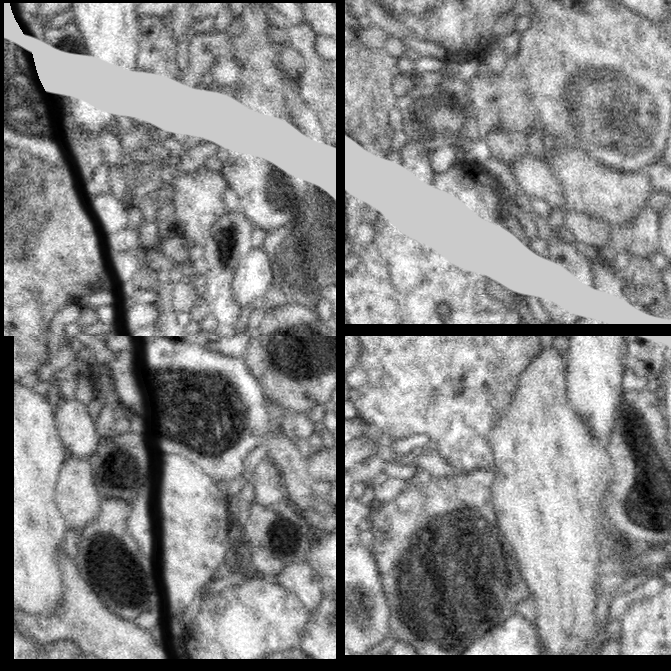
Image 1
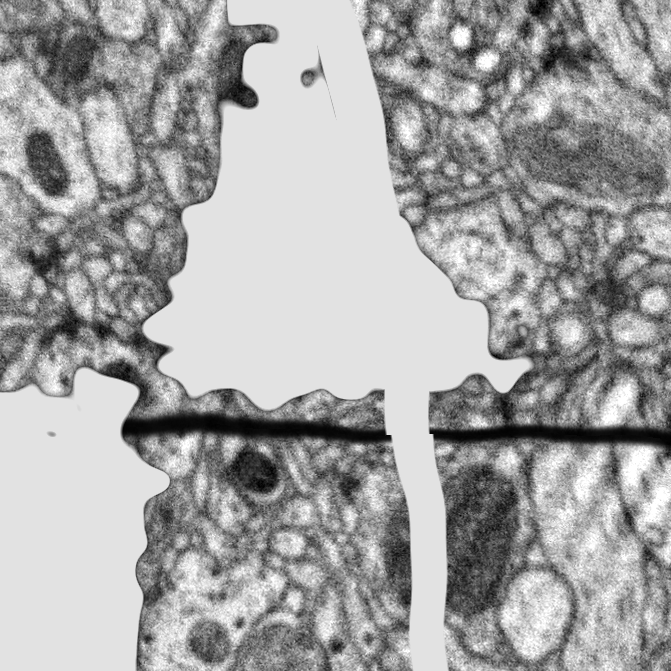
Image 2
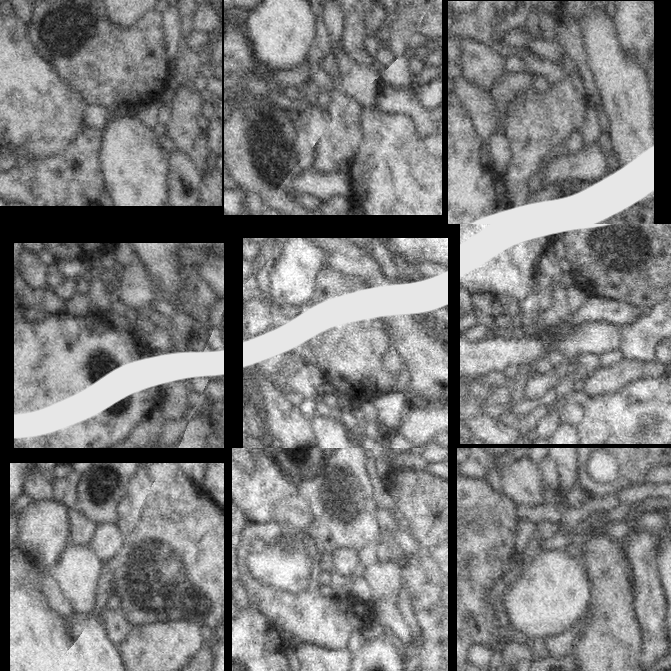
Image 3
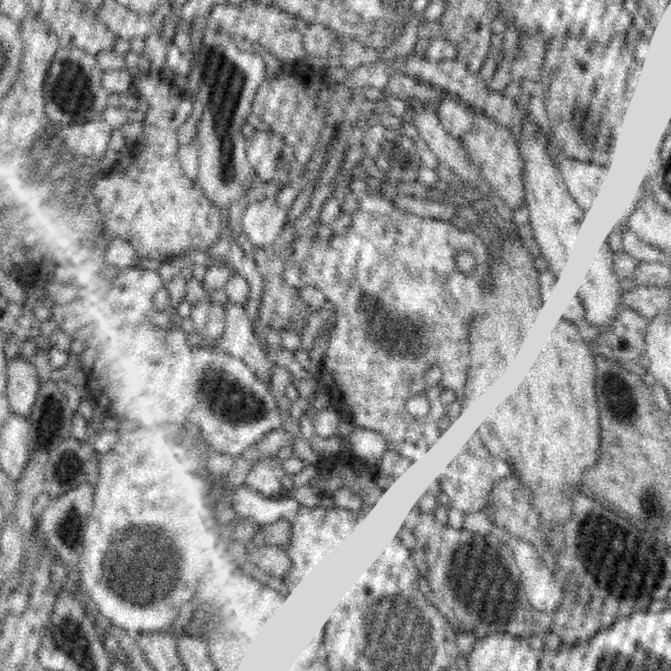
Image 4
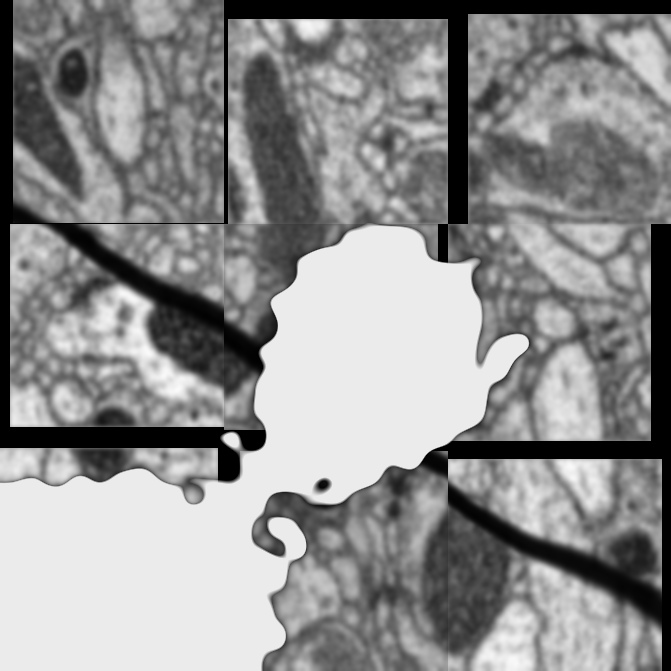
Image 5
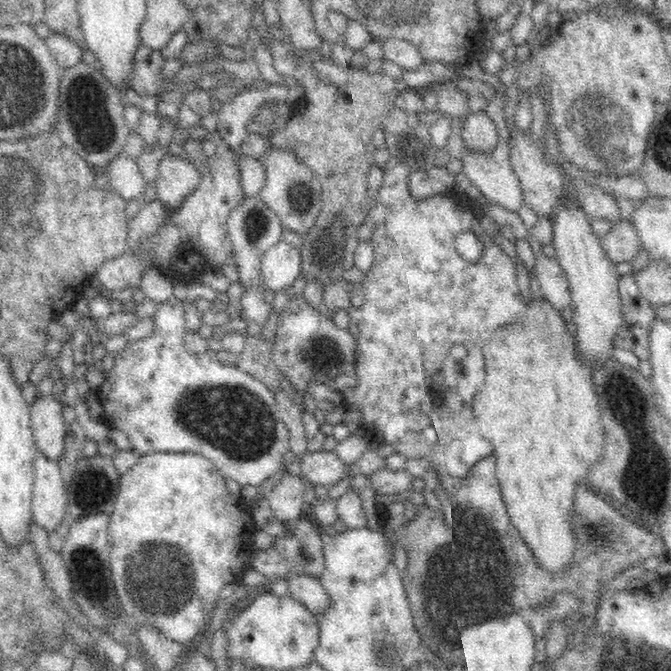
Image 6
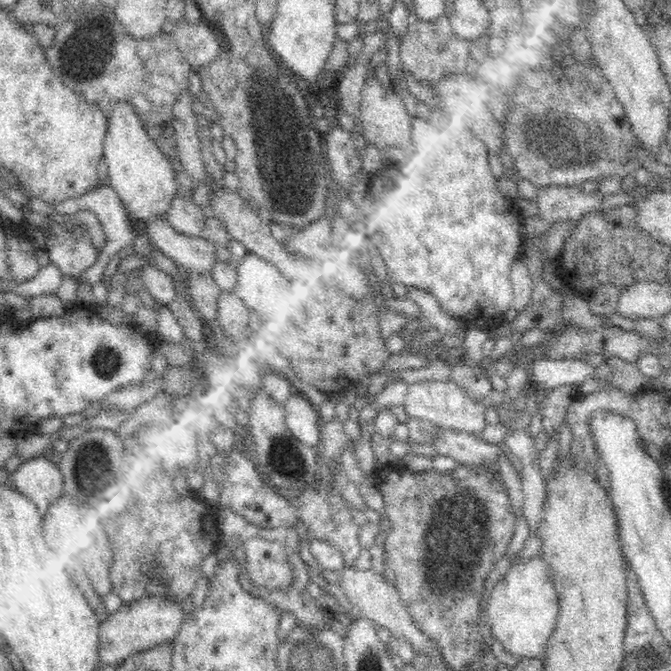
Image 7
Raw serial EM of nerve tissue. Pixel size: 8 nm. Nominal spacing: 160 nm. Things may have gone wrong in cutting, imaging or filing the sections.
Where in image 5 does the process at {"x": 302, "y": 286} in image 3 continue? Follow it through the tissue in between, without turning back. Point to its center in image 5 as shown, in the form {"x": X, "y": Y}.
{"x": 240, "y": 275}

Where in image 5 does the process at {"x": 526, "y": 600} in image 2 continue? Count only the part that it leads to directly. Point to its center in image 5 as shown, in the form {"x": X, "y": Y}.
{"x": 506, "y": 657}

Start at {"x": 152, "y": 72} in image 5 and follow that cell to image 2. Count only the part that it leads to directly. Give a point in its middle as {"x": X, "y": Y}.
{"x": 77, "y": 10}

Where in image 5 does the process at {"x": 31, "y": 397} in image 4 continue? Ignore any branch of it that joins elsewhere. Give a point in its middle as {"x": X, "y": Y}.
{"x": 71, "y": 403}

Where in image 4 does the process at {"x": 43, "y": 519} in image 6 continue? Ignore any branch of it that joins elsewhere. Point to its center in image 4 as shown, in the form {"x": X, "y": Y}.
{"x": 12, "y": 441}

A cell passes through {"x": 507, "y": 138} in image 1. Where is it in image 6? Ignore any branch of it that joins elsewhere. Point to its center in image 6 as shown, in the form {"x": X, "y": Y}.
{"x": 480, "y": 134}

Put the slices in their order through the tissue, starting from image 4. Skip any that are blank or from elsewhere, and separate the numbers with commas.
4, 6, 1, 5, 2, 7, 3

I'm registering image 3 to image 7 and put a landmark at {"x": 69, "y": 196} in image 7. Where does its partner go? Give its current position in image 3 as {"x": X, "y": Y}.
{"x": 59, "y": 168}

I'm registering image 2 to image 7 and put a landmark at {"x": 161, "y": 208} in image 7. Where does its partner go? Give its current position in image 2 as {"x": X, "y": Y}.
{"x": 148, "y": 221}

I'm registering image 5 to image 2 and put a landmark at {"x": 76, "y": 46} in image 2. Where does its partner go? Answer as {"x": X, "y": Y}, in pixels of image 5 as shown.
{"x": 100, "y": 50}

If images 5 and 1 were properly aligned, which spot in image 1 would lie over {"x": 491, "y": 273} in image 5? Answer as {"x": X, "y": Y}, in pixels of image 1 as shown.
{"x": 532, "y": 234}

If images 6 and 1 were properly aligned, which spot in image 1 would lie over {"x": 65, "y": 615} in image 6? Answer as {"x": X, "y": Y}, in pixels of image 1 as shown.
{"x": 77, "y": 599}

